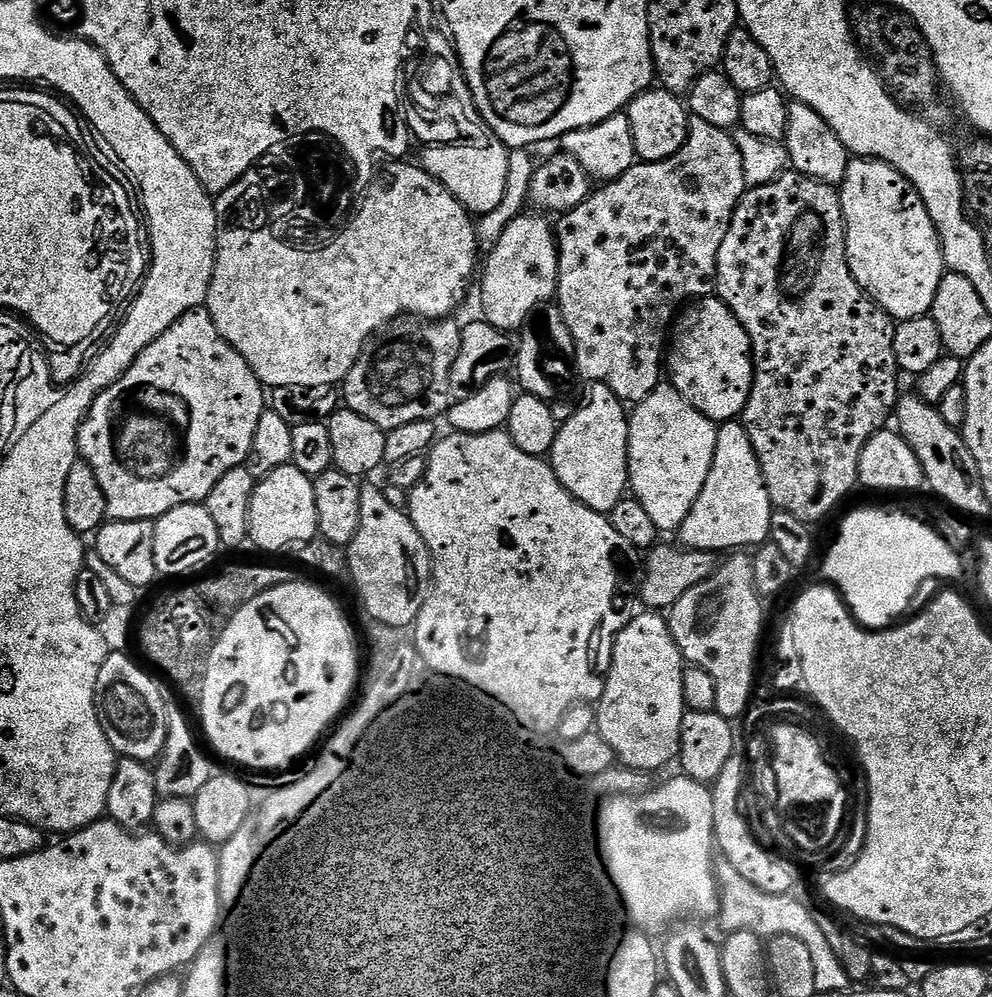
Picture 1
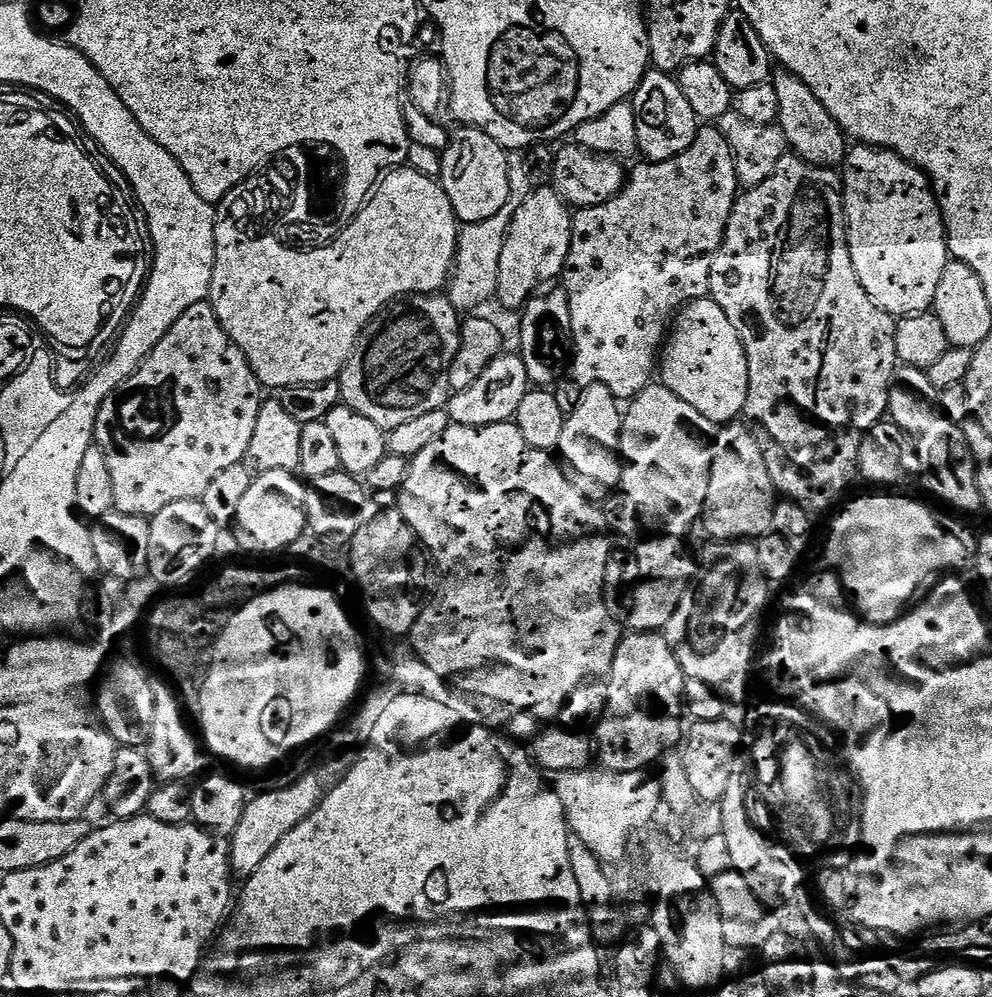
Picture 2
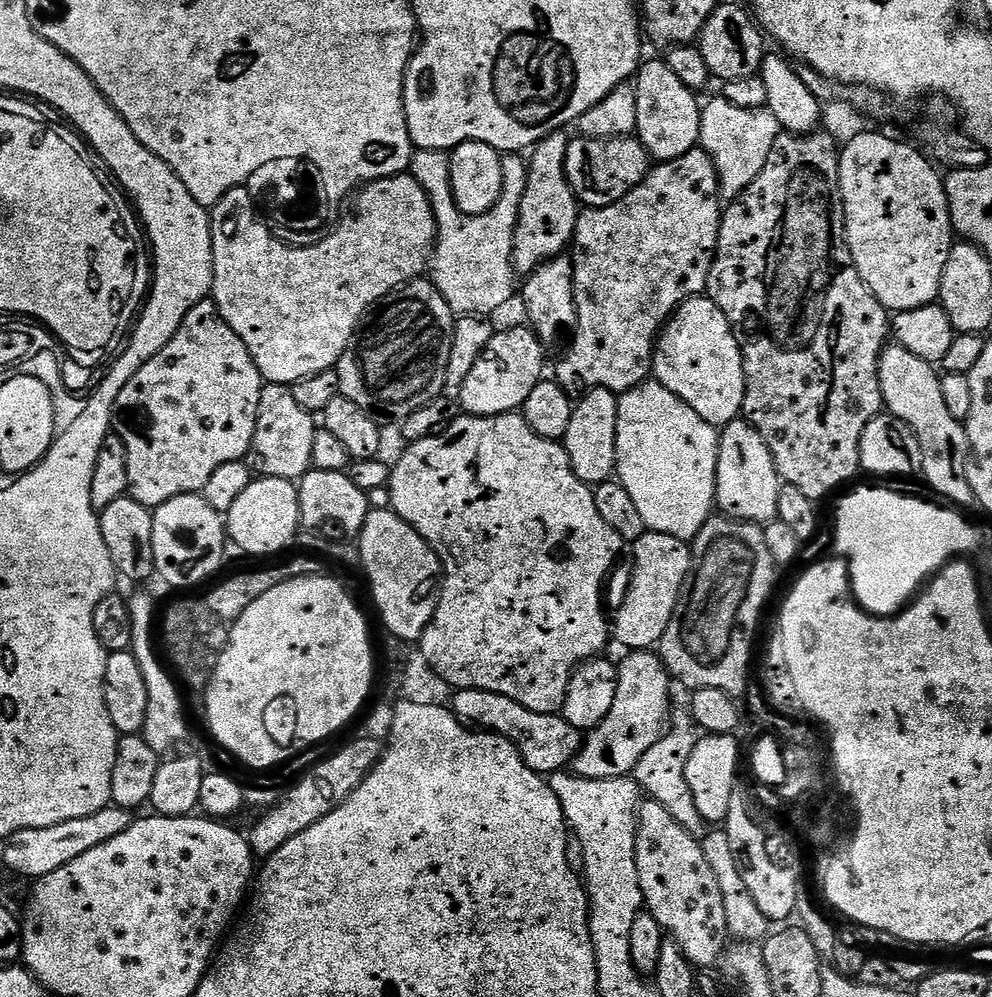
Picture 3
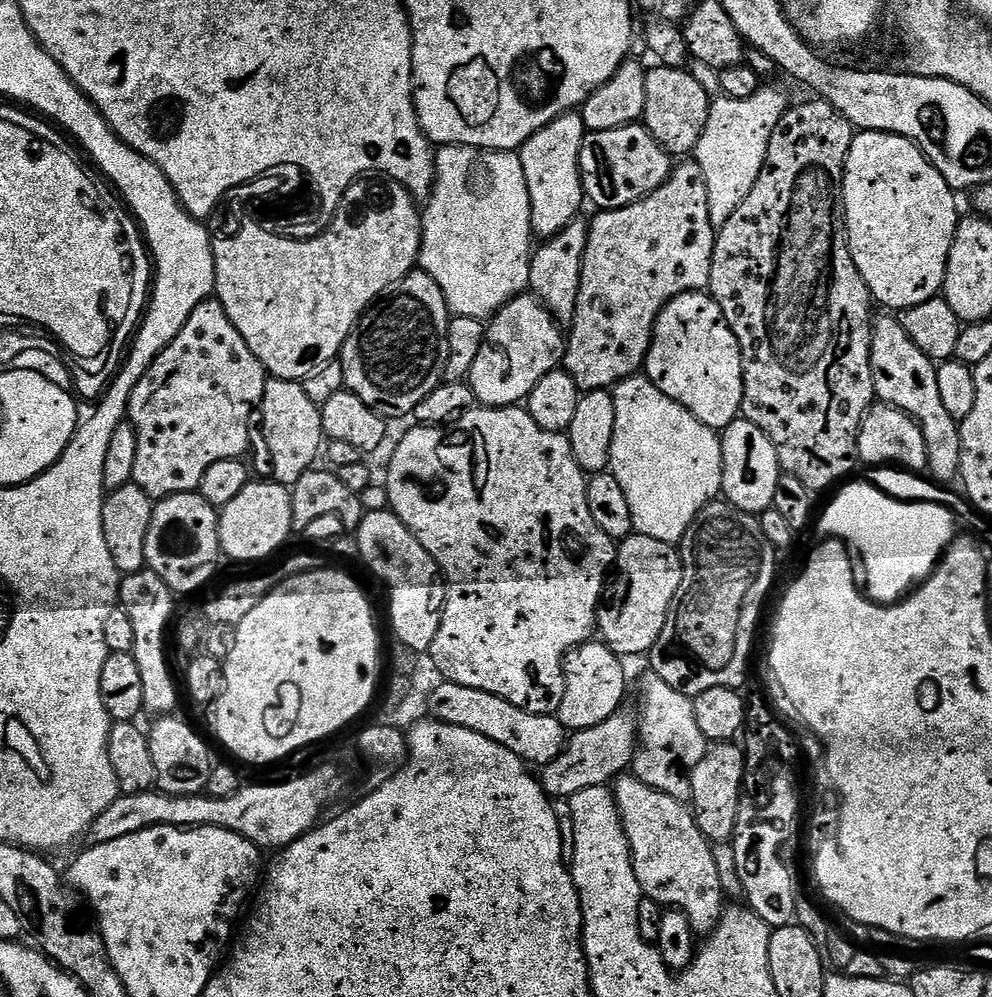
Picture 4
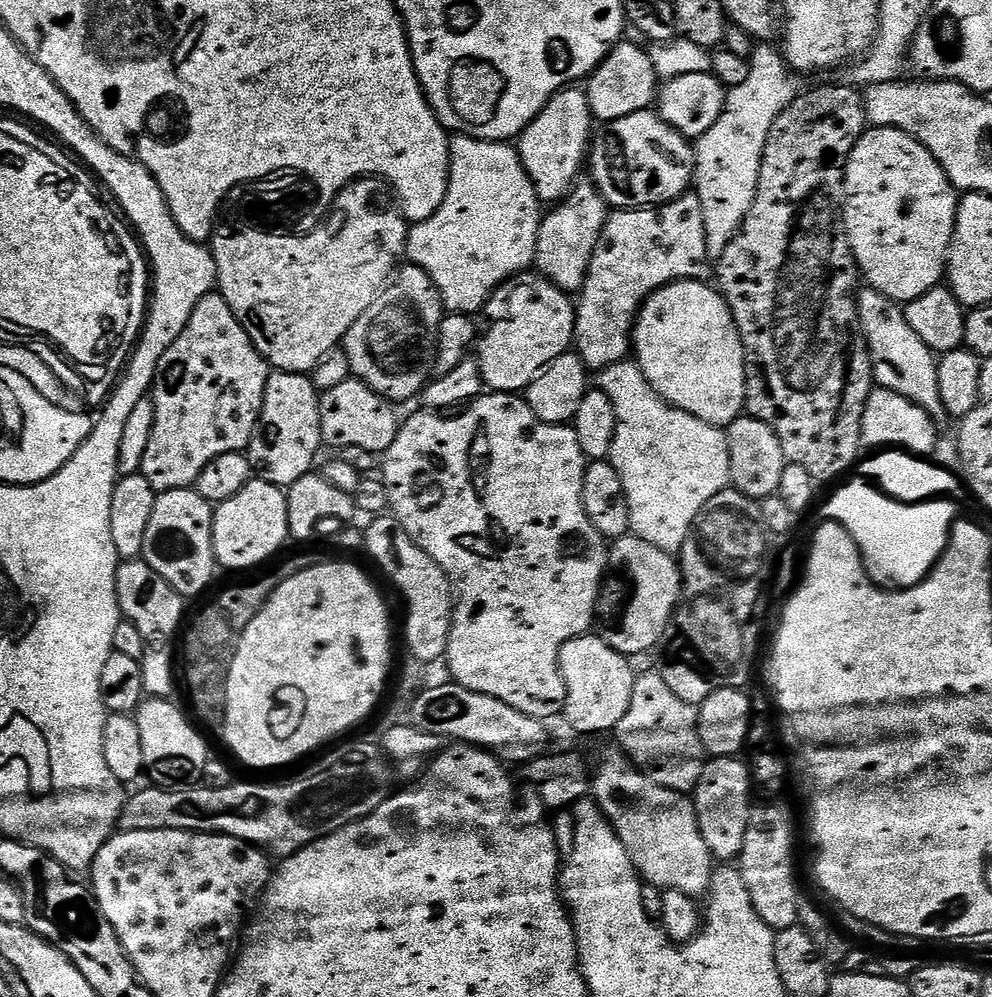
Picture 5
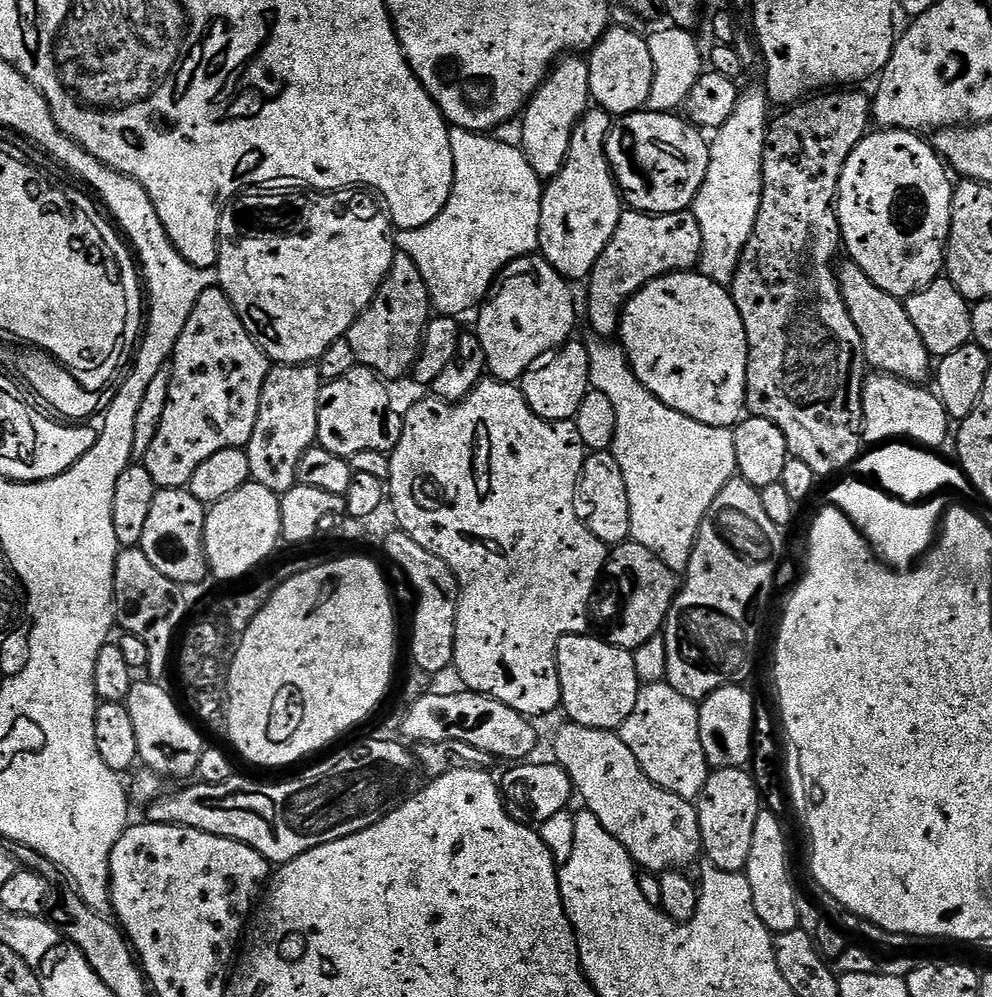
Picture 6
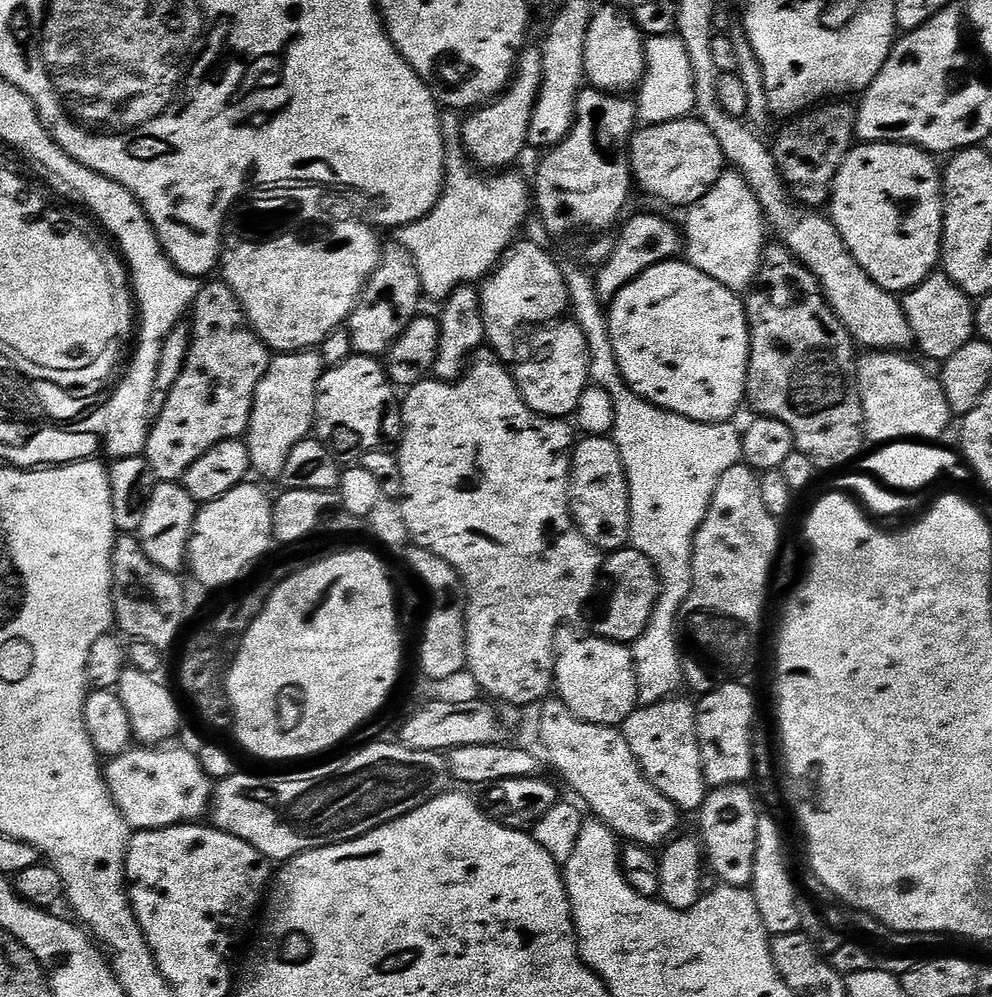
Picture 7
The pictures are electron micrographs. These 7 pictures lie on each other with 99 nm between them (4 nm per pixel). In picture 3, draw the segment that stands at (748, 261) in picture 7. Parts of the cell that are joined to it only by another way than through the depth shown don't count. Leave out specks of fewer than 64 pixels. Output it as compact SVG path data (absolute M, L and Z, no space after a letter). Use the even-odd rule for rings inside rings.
M716 98L703 105L700 114L700 142L714 162L720 179L720 195L724 198L741 196L750 182L762 174L766 158L770 158L770 146L780 137L782 129L778 118L767 107L742 110L742 106L730 106L723 98Z

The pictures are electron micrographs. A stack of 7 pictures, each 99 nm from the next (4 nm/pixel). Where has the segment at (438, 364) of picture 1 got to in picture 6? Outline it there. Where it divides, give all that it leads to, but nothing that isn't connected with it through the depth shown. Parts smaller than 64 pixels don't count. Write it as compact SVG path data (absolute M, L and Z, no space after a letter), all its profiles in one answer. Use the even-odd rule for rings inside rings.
M397 255L376 297L348 331L346 339L350 342L350 350L354 350L357 365L369 368L389 381L399 376L407 377L416 365L429 319L430 301L426 282L410 257Z

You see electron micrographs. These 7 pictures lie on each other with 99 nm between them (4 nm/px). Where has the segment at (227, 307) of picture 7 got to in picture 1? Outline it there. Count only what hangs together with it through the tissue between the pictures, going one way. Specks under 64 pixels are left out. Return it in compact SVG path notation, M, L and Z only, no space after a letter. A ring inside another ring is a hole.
M207 307L192 308L186 314L182 314L173 324L168 327L161 336L154 338L138 354L133 364L119 376L113 384L102 388L94 398L84 421L80 423L80 429L76 435L76 446L79 459L84 460L90 470L98 478L102 494L105 495L105 504L108 520L150 520L157 521L161 516L166 515L183 504L204 504L208 499L210 490L218 486L218 478L230 470L241 467L244 460L253 455L252 443L254 442L254 430L258 430L258 418L266 410L266 388L254 373L252 367L242 358L234 346L222 338L218 326L214 326L214 318L208 313Z

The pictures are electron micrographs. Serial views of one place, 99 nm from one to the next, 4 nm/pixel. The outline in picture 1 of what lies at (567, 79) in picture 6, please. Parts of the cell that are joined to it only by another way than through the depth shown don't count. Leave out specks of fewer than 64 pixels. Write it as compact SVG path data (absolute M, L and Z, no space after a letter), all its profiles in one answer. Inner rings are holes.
M521 214L513 218L510 226L502 230L502 238L491 245L488 261L483 261L482 275L480 280L480 304L484 307L483 319L495 328L501 328L503 332L515 333L528 323L528 316L540 307L541 304L549 303L555 297L556 283L560 277L560 252L556 248L556 234L554 224L547 215Z

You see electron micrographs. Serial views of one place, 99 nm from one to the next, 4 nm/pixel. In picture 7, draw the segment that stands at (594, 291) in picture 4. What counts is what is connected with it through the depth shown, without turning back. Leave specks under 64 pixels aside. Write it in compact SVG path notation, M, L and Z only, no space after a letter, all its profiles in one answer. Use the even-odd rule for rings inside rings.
M636 216L633 220L623 221L624 229L620 237L615 237L612 252L607 260L599 265L595 273L596 289L601 300L611 302L638 274L650 270L650 266L658 266L662 262L673 259L682 248L682 232L668 220L660 216Z

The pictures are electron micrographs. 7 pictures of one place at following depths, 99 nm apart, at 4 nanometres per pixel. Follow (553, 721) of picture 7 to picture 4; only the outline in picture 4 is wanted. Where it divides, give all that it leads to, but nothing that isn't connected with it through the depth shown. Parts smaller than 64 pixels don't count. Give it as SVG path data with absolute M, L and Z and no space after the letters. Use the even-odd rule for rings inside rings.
M633 774L621 775L615 781L614 791L641 893L665 909L684 912L686 918L690 918L693 933L711 934L720 925L720 916L726 907L726 897L722 882L718 878L718 866L714 866L713 845L704 837L702 830L698 830L693 809L687 803L676 801L669 794L660 793Z

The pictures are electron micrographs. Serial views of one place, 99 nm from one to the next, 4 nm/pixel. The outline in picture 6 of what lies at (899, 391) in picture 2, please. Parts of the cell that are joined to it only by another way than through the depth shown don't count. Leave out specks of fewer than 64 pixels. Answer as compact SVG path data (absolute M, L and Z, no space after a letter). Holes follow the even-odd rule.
M851 262L842 264L838 268L840 293L846 302L846 310L850 310L850 318L854 318L854 326L858 326L858 334L862 334L867 367L909 380L911 384L927 381L924 379L927 376L929 379L934 358L926 350L926 342L922 342L918 330L914 330L914 322L910 322L910 314L906 314L904 309L904 300L874 286L858 265Z

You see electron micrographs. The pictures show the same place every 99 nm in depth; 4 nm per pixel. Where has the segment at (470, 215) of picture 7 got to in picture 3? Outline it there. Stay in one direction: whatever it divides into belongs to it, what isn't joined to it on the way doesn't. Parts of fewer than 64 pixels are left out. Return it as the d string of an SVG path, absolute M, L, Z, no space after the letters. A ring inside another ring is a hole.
M422 148L413 151L410 165L410 175L420 183L422 190L426 190L436 219L436 242L430 257L430 279L457 317L488 318L518 288L518 274L512 268L512 251L518 210L528 177L528 165L523 155L505 155L504 189L498 202L486 214L467 216L465 212L458 210L452 193L449 159L447 151Z

